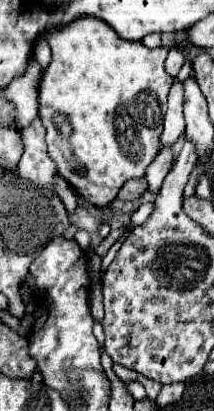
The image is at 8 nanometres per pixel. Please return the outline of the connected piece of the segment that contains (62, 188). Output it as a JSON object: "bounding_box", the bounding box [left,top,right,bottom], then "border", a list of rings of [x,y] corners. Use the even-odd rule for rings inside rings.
{"bounding_box":[57,176,77,213],"border":[[[57,176],[57,194],[61,198],[68,213],[73,213],[77,207],[77,196],[63,178]]]}

